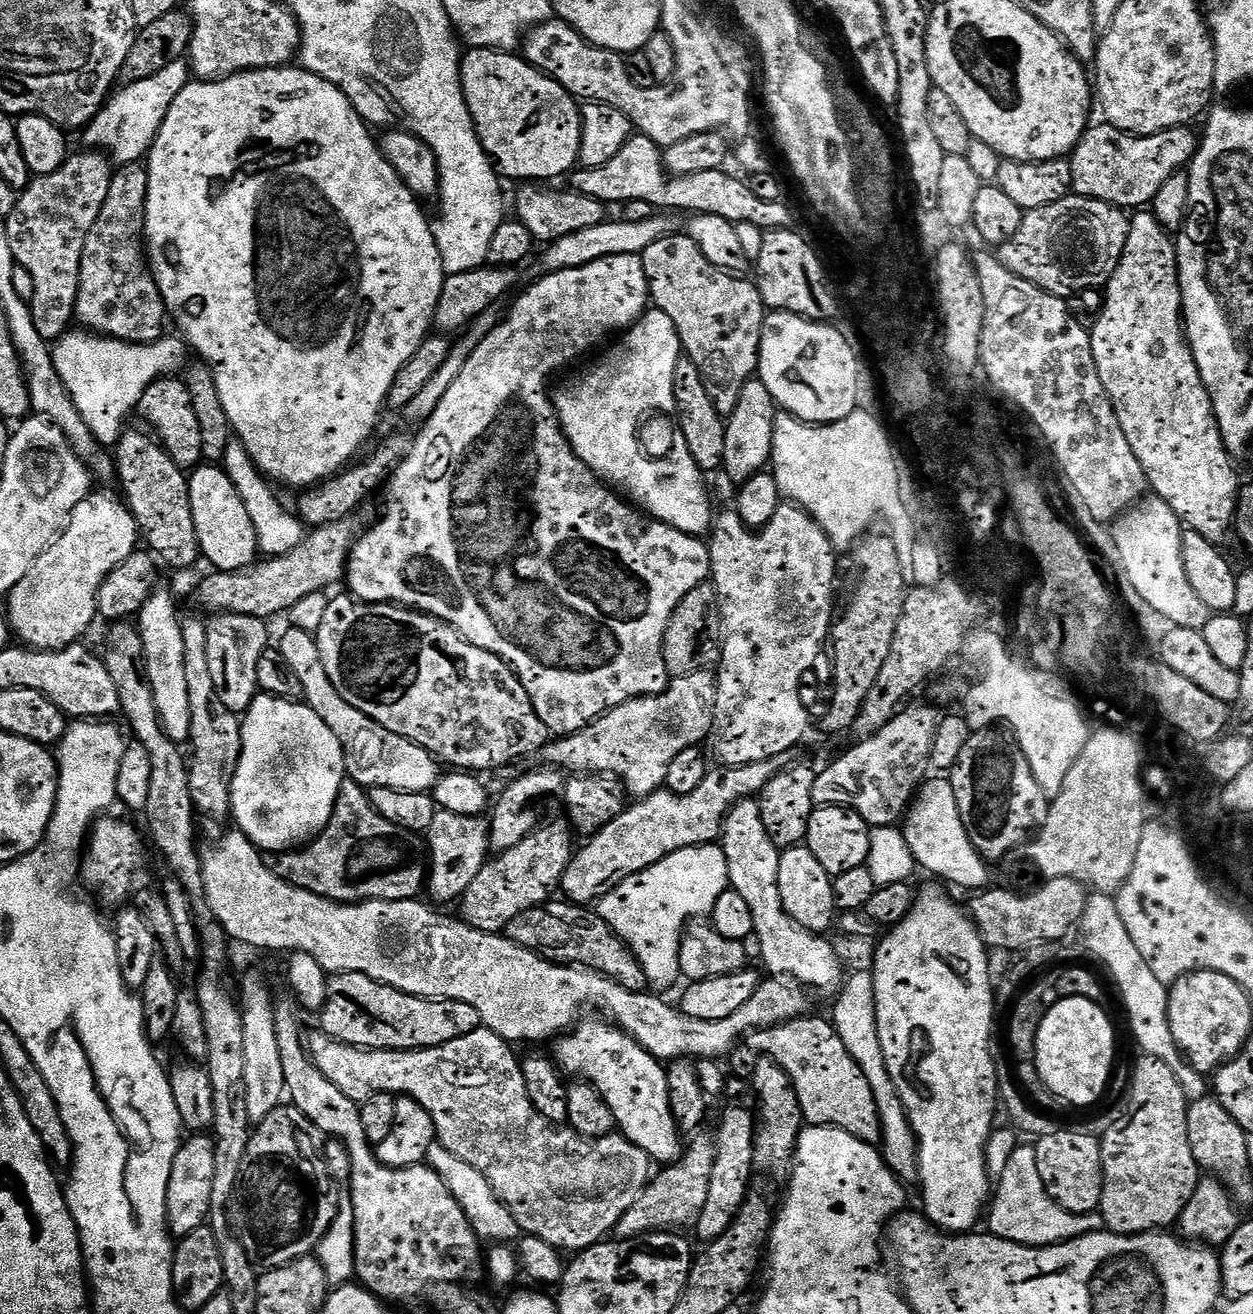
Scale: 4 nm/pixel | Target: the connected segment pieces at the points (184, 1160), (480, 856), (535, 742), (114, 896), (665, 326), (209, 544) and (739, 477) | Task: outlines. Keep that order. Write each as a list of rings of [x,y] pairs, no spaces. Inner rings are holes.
[[[192,1134],[181,1143],[170,1170],[170,1186],[166,1190],[168,1230],[173,1237],[183,1238],[209,1223],[214,1198],[215,1149],[215,1139],[208,1134]]]
[[[437,811],[434,822],[430,822],[426,833],[430,861],[426,892],[427,895],[433,896],[431,899],[437,905],[448,904],[451,900],[452,903],[459,901],[470,886],[470,882],[478,878],[478,870],[482,870],[482,866],[488,863],[490,859],[489,825],[489,821],[484,816]]]
[[[351,594],[344,596],[332,596],[326,606],[326,614],[322,614],[322,622],[318,630],[314,633],[318,654],[322,654],[322,666],[326,666],[326,674],[330,682],[334,682],[334,690],[354,706],[354,710],[362,710],[366,718],[378,722],[386,730],[422,746],[431,756],[435,756],[437,761],[444,760],[456,770],[471,770],[476,774],[485,774],[491,768],[504,768],[507,764],[512,764],[515,760],[520,760],[523,756],[528,756],[531,752],[539,753],[544,745],[549,743],[550,733],[548,727],[538,718],[534,706],[530,702],[530,694],[522,686],[522,682],[512,672],[504,661],[499,660],[492,652],[482,650],[474,646],[469,640],[464,639],[459,632],[455,632],[446,622],[438,618],[428,616],[424,612],[417,612],[415,608],[406,608],[398,604],[367,604],[364,600],[358,600]]]
[[[108,814],[92,825],[78,872],[82,880],[90,887],[96,888],[95,899],[101,905],[104,903],[120,906],[124,904],[122,903],[124,899],[127,901],[133,895],[132,883],[135,882],[143,864],[144,844],[140,841],[135,826],[127,824],[124,820],[115,820],[112,814]]]
[[[652,306],[644,313],[644,317],[640,321],[633,324],[617,340],[620,341],[605,354],[604,364],[598,365],[589,376],[580,376],[577,380],[570,381],[565,388],[558,389],[557,392],[555,389],[554,403],[556,406],[556,416],[560,419],[560,429],[564,431],[564,437],[570,442],[574,455],[595,476],[600,477],[603,483],[611,486],[617,493],[627,497],[639,511],[651,516],[654,520],[660,520],[662,523],[670,525],[674,530],[682,530],[687,536],[707,537],[714,524],[714,511],[712,512],[713,501],[710,499],[709,489],[708,492],[704,489],[705,473],[701,472],[700,467],[694,462],[694,458],[690,454],[690,446],[686,446],[686,438],[680,429],[680,422],[676,419],[674,366],[680,361],[682,355],[678,330],[674,330],[674,322],[670,322],[670,318],[666,318],[666,314],[662,310],[658,310]]]
[[[197,467],[191,473],[188,489],[201,557],[205,561],[208,559],[211,567],[221,572],[239,572],[241,568],[250,568],[257,563],[260,546],[254,522],[250,522],[250,514],[246,514],[246,506],[242,498],[238,498],[238,490],[234,490],[234,482],[230,482],[223,467]]]
[[[753,378],[742,386],[742,394],[738,394],[738,406],[726,417],[726,454],[724,455],[723,471],[739,486],[758,473],[765,471],[772,462],[772,447],[774,446],[774,422],[778,405],[772,399],[770,390]]]

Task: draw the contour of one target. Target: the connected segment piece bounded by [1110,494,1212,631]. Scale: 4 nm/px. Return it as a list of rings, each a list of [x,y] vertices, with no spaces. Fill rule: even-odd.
[[[1155,494],[1141,497],[1123,515],[1116,518],[1110,531],[1120,553],[1121,569],[1128,573],[1131,585],[1139,592],[1140,598],[1150,604],[1153,613],[1166,618],[1167,623],[1173,627],[1203,631],[1212,613],[1208,606],[1199,601],[1198,594],[1191,589],[1190,582],[1186,579],[1186,570],[1182,566],[1181,554],[1184,526],[1169,504]]]

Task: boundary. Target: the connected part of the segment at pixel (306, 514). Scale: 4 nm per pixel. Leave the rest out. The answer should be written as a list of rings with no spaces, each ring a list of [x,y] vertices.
[[[396,432],[388,441],[384,448],[377,450],[373,456],[365,455],[359,462],[353,463],[338,472],[329,480],[315,485],[299,493],[300,501],[294,505],[294,511],[297,516],[309,529],[330,526],[330,522],[342,522],[355,517],[356,511],[360,508],[360,503],[375,490],[376,487],[383,485],[388,477],[395,472],[396,467],[406,458],[406,454],[412,449],[413,437],[407,436],[404,432]]]

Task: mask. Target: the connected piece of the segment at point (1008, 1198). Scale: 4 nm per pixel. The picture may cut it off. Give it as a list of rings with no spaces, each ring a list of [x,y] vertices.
[[[1019,1146],[1014,1150],[998,1187],[1000,1193],[991,1197],[990,1211],[986,1216],[987,1231],[993,1236],[1001,1236],[1015,1244],[1027,1244],[1029,1248],[1045,1248],[1048,1244],[1060,1244],[1091,1232],[1105,1231],[1104,1219],[1100,1215],[1079,1216],[1062,1210],[1062,1206],[1052,1201],[1038,1174],[1035,1147]]]

